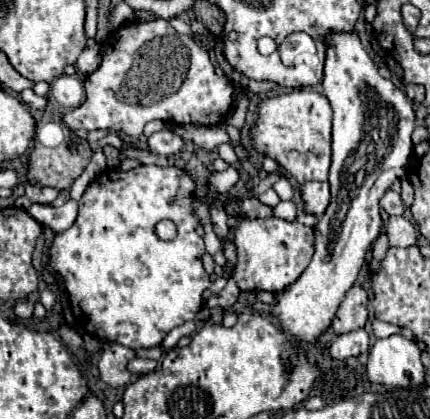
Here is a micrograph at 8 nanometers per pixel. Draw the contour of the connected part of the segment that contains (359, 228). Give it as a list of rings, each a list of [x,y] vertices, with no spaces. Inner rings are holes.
[[[358,31],[326,35],[322,87],[334,111],[330,167],[332,199],[314,229],[316,251],[306,271],[290,287],[274,295],[274,305],[260,305],[262,311],[280,321],[294,347],[316,343],[332,325],[346,291],[354,285],[366,263],[366,251],[380,235],[380,199],[396,179],[408,173],[406,165],[414,149],[410,141],[414,131],[412,101],[396,89],[392,81],[380,77],[378,67],[360,43]]]

